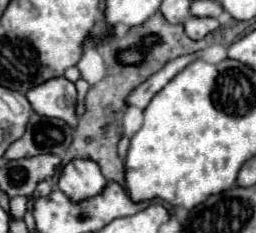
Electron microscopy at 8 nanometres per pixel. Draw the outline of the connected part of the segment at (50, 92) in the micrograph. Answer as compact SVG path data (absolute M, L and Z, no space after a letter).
M65 77L51 79L39 87L33 87L27 91L25 97L29 99L29 103L37 115L63 119L65 123L73 125L73 129L75 129L77 91L75 91L75 85L71 81L67 81Z

